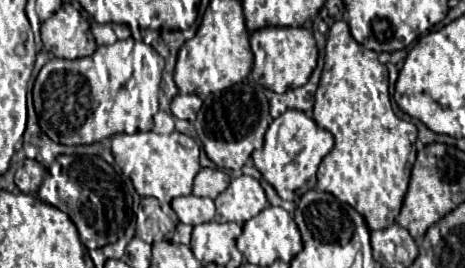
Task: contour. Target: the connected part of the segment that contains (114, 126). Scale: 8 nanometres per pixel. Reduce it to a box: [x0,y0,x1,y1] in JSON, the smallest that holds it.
[34,37,164,145]

